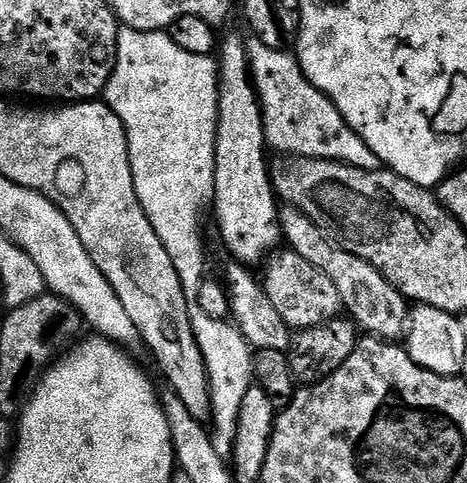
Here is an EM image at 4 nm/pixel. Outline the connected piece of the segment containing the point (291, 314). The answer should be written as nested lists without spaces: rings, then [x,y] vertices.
[[[279,249],[266,260],[265,268],[267,272],[262,272],[261,282],[269,301],[273,301],[277,313],[281,313],[281,319],[292,329],[302,329],[304,327],[316,327],[325,321],[336,318],[344,310],[341,293],[337,293],[337,285],[329,281],[321,269],[309,265],[301,253],[290,249]]]

